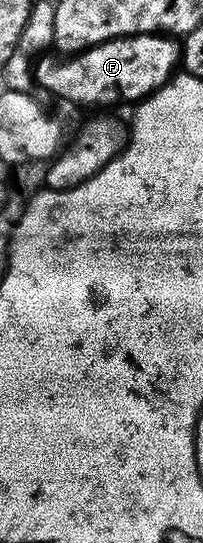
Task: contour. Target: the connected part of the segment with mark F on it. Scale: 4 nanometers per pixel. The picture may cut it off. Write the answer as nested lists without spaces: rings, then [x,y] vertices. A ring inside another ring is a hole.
[[[131,34],[128,38],[116,38],[112,42],[92,46],[83,54],[73,54],[63,60],[48,57],[41,57],[35,67],[34,80],[38,86],[45,86],[50,93],[68,102],[81,102],[84,106],[112,106],[119,98],[136,104],[159,92],[177,73],[182,62],[182,46],[172,36]]]

